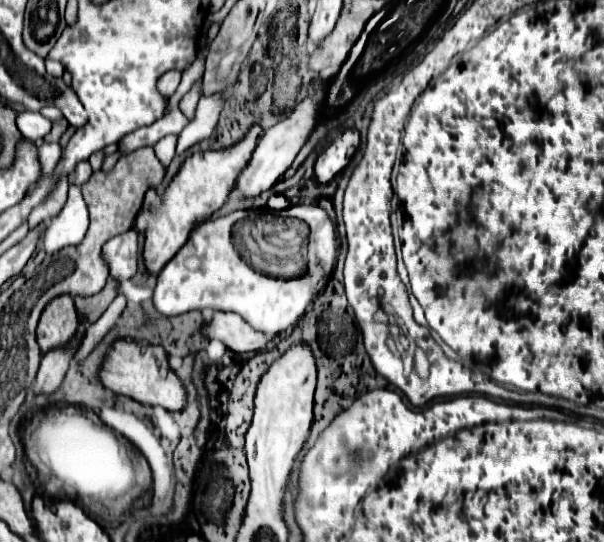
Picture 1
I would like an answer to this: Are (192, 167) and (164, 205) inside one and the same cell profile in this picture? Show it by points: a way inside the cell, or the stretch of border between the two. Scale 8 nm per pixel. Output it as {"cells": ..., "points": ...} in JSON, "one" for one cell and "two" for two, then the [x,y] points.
{"cells":"one","points":[[186,189]]}

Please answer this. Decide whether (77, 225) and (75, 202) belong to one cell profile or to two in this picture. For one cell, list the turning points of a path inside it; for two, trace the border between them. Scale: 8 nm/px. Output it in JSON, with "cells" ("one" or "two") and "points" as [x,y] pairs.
{"cells":"one","points":[[70,214]]}

